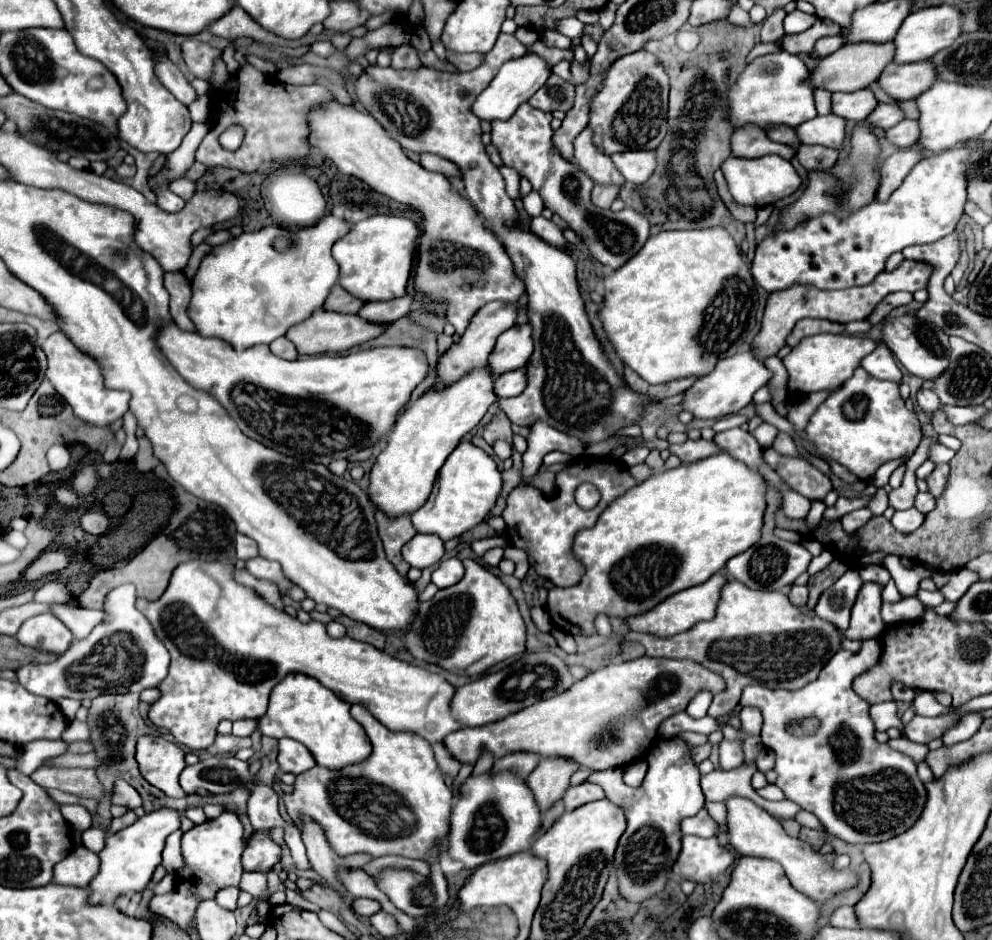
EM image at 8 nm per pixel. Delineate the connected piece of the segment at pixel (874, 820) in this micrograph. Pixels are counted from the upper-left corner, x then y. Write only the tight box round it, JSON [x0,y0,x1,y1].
[740,640,928,844]

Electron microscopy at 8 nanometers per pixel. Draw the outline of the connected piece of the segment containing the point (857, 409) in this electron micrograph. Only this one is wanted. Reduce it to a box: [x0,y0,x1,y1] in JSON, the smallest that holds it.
[806,368,922,480]

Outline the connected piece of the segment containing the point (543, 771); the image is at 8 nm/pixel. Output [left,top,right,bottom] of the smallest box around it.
[524,758,578,812]

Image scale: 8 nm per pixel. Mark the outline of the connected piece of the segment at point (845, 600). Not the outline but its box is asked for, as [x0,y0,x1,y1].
[816,570,862,632]

